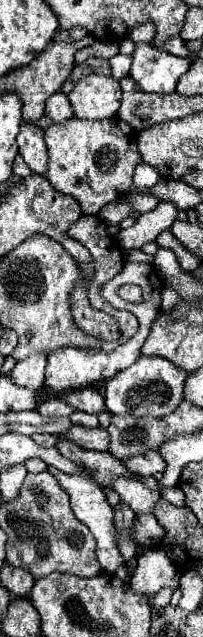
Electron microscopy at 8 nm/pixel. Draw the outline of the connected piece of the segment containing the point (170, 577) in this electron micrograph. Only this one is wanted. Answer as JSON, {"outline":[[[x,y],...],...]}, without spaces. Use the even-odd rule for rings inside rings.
{"outline":[[[154,547],[154,549],[146,549],[138,557],[138,565],[130,579],[130,585],[134,591],[152,597],[164,587],[176,589],[178,579],[180,579],[180,573],[168,559],[166,551],[160,547]]]}

